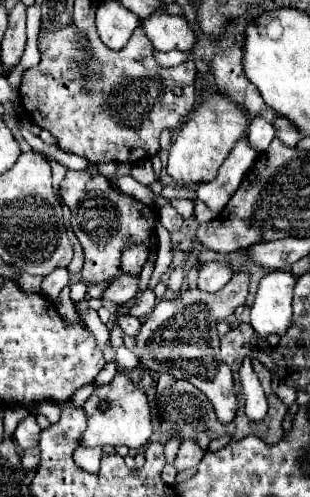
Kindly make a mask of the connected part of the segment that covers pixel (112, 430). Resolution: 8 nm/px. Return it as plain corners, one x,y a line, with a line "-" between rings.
116,374
110,384
98,386
96,392
86,400
84,412
88,418
88,428
86,428
84,440
80,444
86,448
128,446
130,450
138,450
138,448
146,446
152,436
148,396
126,374

